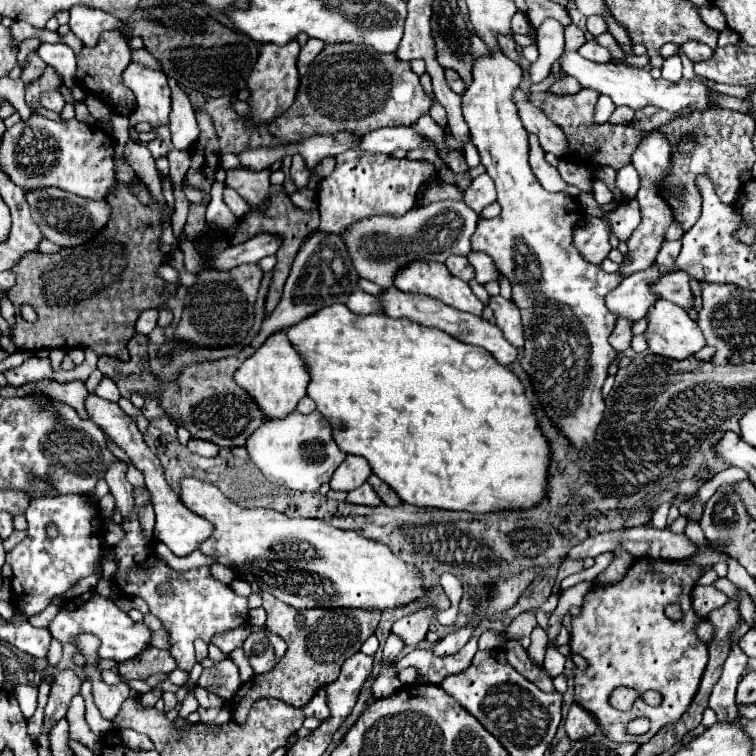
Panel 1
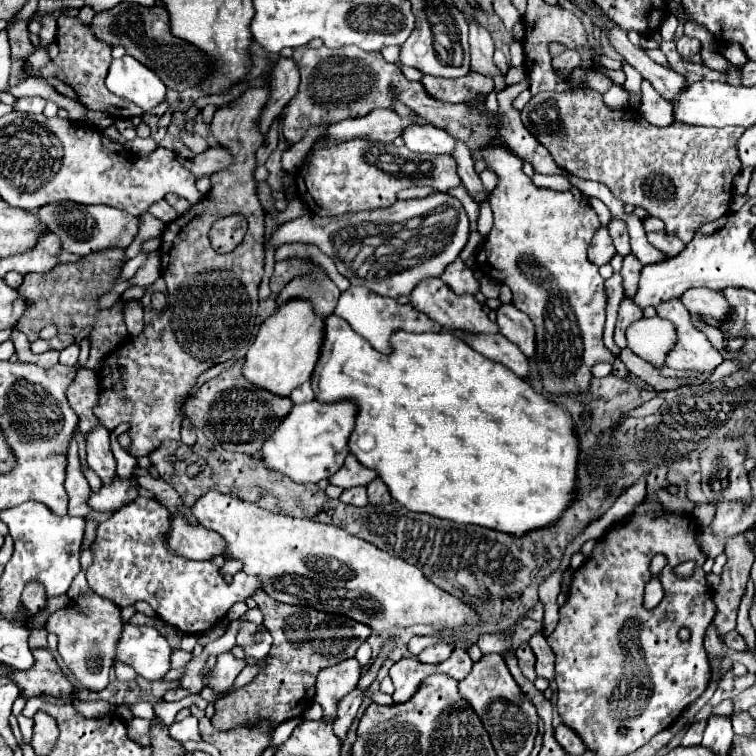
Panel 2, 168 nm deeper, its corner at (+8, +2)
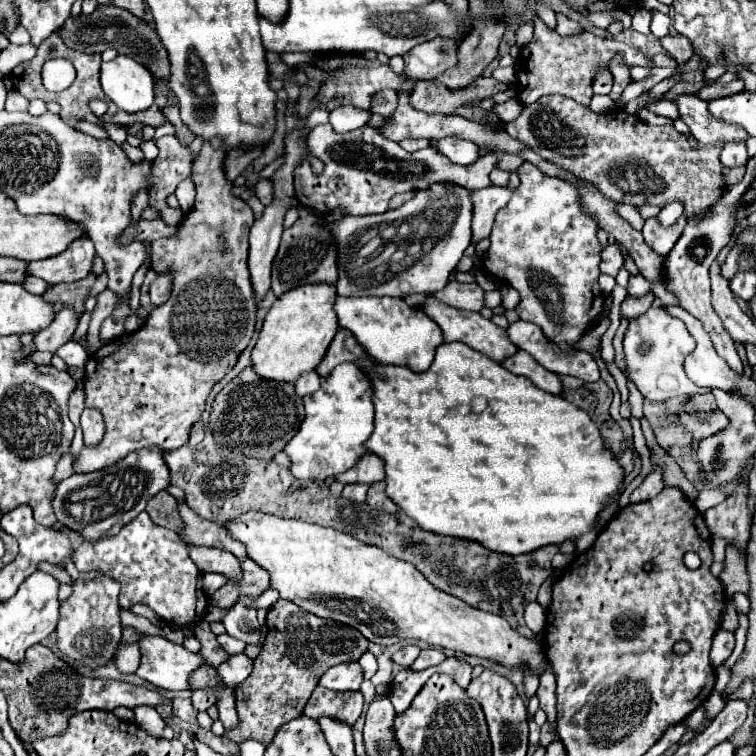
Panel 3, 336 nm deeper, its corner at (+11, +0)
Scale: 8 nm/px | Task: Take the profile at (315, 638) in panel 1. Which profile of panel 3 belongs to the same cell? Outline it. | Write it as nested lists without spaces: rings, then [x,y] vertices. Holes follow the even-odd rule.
[[[278,599],[268,609],[266,643],[254,659],[252,675],[234,689],[240,727],[230,733],[232,741],[254,739],[266,745],[280,725],[302,715],[318,679],[308,677],[308,667],[298,667],[296,663],[350,663],[366,653],[368,639],[360,631],[334,621],[328,621],[328,625],[322,623],[320,617],[296,607],[292,601]]]

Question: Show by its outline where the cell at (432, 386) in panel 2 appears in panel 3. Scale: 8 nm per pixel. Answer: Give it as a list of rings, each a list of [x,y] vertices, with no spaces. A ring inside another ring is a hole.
[[[340,329],[336,337],[332,339],[322,363],[316,367],[320,377],[328,377],[328,373],[344,361],[352,361],[364,369],[364,373],[372,379],[374,383],[374,407],[376,407],[376,427],[374,435],[366,441],[366,447],[370,453],[376,453],[386,461],[386,495],[408,515],[412,517],[424,531],[436,533],[436,535],[450,535],[458,539],[468,539],[476,541],[482,547],[488,547],[490,551],[496,553],[506,553],[506,555],[522,555],[526,551],[536,551],[544,545],[562,545],[564,541],[574,541],[576,543],[576,553],[588,551],[592,543],[596,541],[596,535],[600,533],[598,527],[598,513],[612,501],[612,497],[618,499],[618,495],[624,489],[624,467],[616,461],[612,449],[606,447],[596,423],[590,419],[590,415],[570,401],[566,401],[560,395],[552,395],[546,391],[540,391],[532,381],[512,375],[508,369],[504,369],[500,363],[488,359],[486,355],[470,349],[464,343],[442,343],[436,349],[436,357],[426,373],[414,373],[406,367],[394,367],[394,365],[376,365],[372,359],[364,353],[364,349],[356,343],[354,335],[346,329]],[[478,399],[486,399],[484,409],[474,407]]]

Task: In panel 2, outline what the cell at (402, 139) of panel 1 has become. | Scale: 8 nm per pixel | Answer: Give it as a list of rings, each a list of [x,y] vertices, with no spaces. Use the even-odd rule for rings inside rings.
[[[409,125],[403,129],[405,147],[415,153],[451,153],[453,137],[433,125]]]

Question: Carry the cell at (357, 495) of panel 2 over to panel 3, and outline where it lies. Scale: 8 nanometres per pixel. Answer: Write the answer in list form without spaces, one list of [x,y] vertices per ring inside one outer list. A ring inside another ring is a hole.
[[[358,483],[358,485],[346,485],[344,491],[342,491],[342,495],[344,495],[346,499],[352,499],[352,501],[356,501],[356,503],[362,503],[362,501],[366,499],[366,491],[368,491],[368,485]]]

